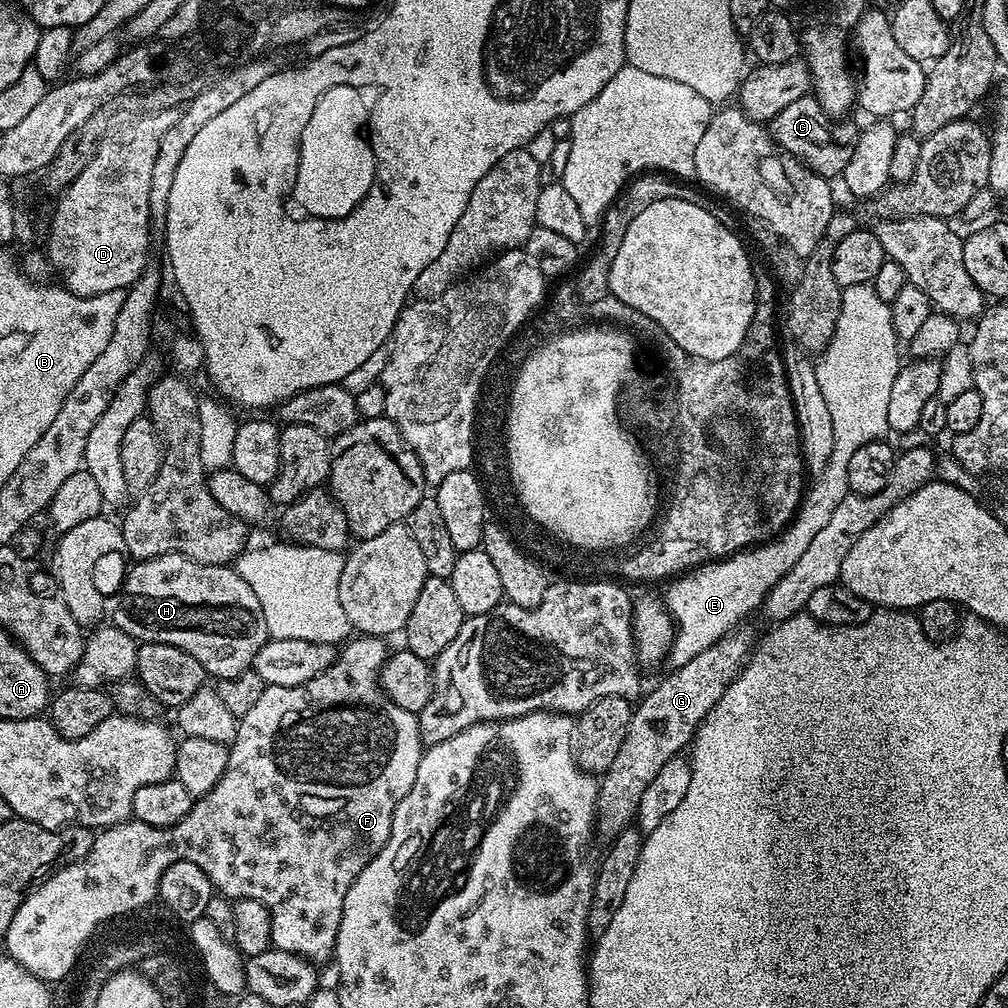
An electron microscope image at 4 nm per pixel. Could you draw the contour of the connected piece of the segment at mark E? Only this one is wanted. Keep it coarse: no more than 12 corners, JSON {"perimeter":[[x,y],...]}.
{"perimeter":[[843,289],[815,361],[834,450],[783,532],[676,576],[669,669],[747,621],[802,558],[860,446],[889,435],[891,303]]}

